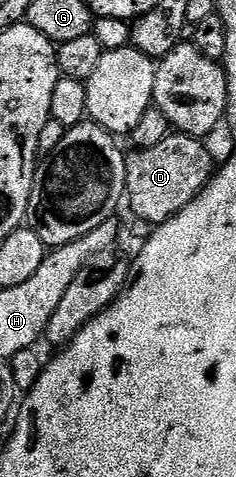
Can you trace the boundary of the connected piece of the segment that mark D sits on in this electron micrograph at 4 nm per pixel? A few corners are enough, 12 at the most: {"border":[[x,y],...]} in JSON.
{"border":[[171,132],[126,154],[130,210],[157,228],[216,173],[207,143]]}

